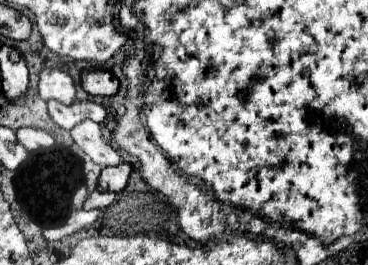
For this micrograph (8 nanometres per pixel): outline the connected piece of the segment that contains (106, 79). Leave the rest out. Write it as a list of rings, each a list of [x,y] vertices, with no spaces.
[[[84,70],[82,88],[92,96],[114,96],[118,92],[118,78],[110,70]]]

